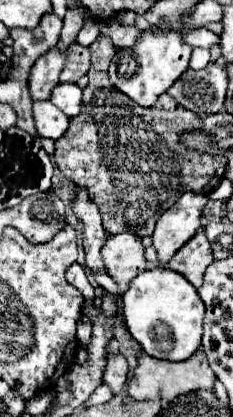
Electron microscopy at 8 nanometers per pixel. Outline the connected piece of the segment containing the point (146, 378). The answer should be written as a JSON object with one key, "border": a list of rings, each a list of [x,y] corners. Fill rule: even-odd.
{"border":[[[197,350],[197,354],[193,354],[193,358],[183,360],[183,362],[159,360],[159,358],[153,358],[153,356],[141,352],[133,380],[127,384],[127,394],[135,400],[155,400],[155,398],[175,400],[177,396],[183,396],[183,394],[189,394],[189,392],[213,390],[215,380],[217,378],[215,378],[213,370],[209,368],[203,350]]]}

